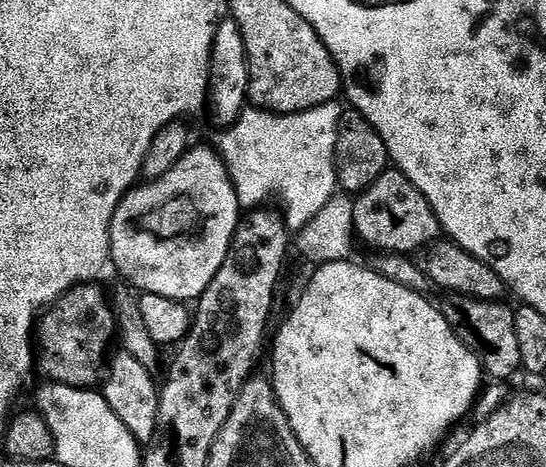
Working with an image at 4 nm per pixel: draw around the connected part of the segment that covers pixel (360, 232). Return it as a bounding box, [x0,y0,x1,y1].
[354,171,439,254]

